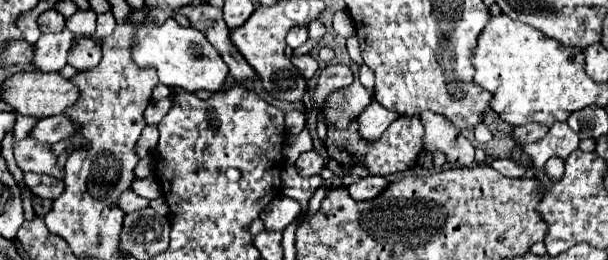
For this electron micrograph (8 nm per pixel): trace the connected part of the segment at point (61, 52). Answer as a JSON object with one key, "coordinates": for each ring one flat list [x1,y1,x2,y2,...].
{"coordinates":[[66,27,56,35,42,35,36,43,34,65,42,73,60,71,66,65,66,55,72,45,72,39,74,39,74,35]]}

